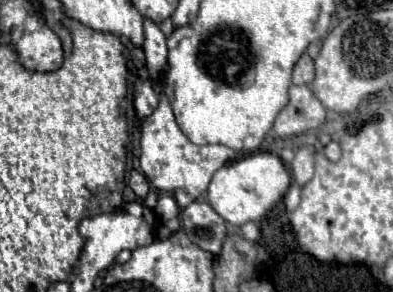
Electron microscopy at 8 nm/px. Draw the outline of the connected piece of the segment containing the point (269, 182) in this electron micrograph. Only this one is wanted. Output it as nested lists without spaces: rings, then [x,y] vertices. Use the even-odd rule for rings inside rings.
[[[257,152],[243,160],[219,168],[209,184],[209,204],[229,224],[243,226],[245,222],[259,222],[287,192],[291,182],[281,158],[269,152]]]

